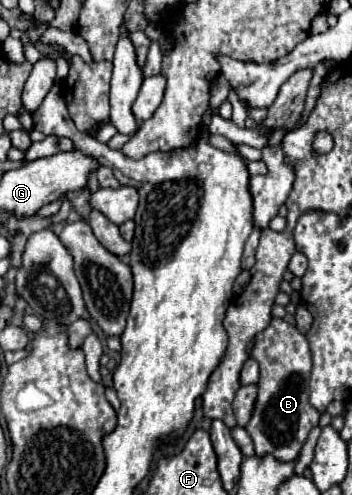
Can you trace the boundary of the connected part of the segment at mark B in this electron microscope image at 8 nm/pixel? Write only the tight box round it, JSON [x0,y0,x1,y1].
[245,318,319,462]

